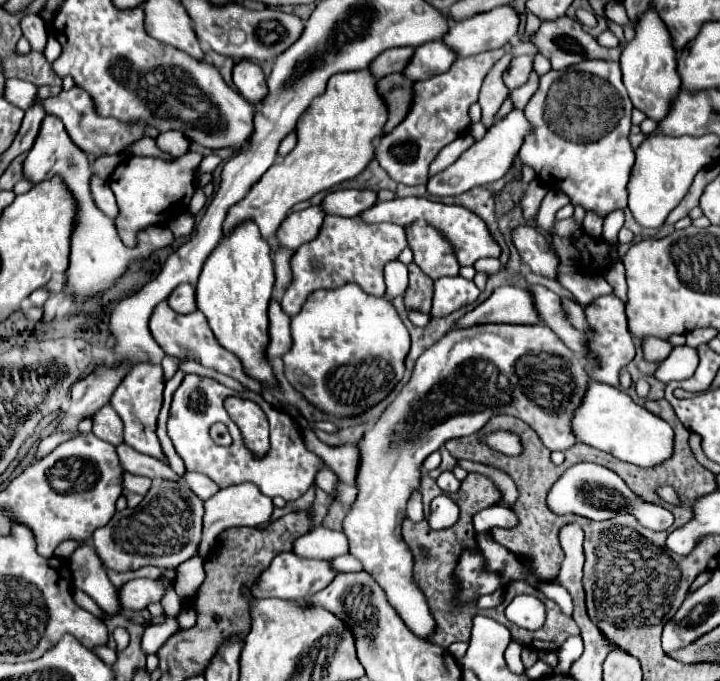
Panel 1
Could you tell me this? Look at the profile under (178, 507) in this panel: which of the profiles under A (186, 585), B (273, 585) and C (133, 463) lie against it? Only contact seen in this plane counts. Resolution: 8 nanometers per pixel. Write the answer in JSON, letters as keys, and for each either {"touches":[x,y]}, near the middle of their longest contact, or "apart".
{"A":{"touches":[186,560]},"B":"apart","C":{"touches":[167,479]}}

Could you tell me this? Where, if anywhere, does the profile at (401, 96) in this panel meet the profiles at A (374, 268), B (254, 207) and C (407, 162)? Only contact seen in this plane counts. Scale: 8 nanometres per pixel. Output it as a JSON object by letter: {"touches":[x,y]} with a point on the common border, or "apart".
{"A":"apart","B":{"touches":[384,104]},"C":{"touches":[405,114]}}

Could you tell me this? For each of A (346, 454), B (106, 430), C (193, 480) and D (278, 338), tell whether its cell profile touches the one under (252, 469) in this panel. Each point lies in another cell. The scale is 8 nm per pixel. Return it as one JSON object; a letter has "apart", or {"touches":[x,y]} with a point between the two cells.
{"A":{"touches":[311,451]},"B":"apart","C":{"touches":[206,475]},"D":"apart"}

